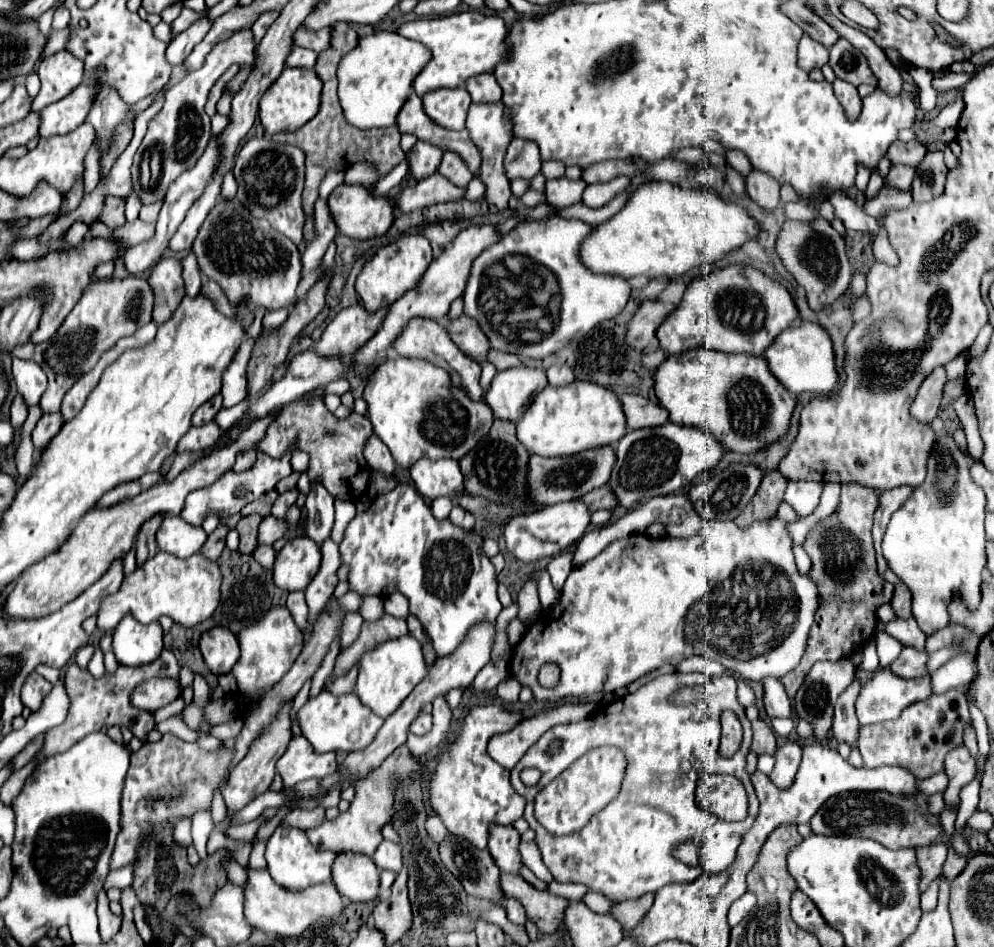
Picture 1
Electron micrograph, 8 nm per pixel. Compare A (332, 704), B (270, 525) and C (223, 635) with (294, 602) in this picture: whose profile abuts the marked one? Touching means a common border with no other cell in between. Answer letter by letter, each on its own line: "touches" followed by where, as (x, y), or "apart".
A: apart
B: apart
C: apart

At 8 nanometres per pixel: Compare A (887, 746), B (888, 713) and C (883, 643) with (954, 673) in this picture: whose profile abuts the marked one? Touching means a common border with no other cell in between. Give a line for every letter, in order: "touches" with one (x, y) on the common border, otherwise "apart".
A: touches (947, 689)
B: touches (929, 685)
C: apart

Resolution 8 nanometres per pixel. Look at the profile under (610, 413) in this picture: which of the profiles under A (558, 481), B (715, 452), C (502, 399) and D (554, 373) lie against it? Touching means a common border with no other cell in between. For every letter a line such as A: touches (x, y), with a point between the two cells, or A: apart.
A: touches (572, 454)
B: touches (621, 437)
C: touches (531, 404)
D: touches (561, 386)

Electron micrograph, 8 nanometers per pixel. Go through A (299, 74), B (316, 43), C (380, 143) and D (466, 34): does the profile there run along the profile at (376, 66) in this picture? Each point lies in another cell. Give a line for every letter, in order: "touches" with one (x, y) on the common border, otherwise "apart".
A: apart
B: apart
C: touches (337, 82)
D: touches (425, 46)

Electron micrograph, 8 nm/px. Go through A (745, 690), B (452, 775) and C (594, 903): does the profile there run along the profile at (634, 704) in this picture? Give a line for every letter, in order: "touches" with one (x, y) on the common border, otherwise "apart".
A: touches (736, 694)
B: touches (518, 792)
C: touches (601, 894)

